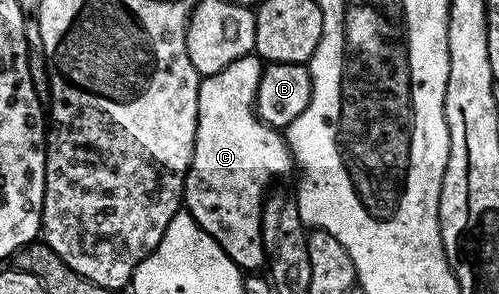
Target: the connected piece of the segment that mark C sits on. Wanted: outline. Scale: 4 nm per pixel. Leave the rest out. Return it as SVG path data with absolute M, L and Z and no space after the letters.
M251 54L224 66L211 76L203 76L198 82L198 121L196 142L190 169L186 175L184 208L211 238L232 258L239 270L258 270L265 265L266 251L262 245L262 201L268 195L270 183L277 176L286 176L295 167L290 145L277 128L270 128L254 113L256 86L260 86L260 74L264 64Z

